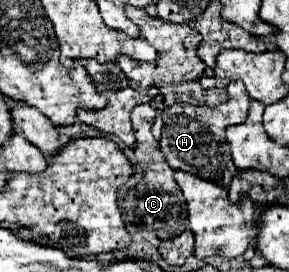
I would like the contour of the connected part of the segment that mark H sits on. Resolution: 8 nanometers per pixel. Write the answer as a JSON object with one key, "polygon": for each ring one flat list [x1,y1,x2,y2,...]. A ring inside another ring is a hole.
{"polygon":[[231,81,229,87,229,101,217,107,195,107,187,103,177,103,163,111,163,135,161,135,161,151,167,163,179,171,187,171,207,181,225,181,219,183,221,187,229,189,233,177,237,175,237,167,231,161,231,151,227,145,225,129,229,125,239,125,247,119,247,111,251,105,251,97,247,89,239,81]]}

